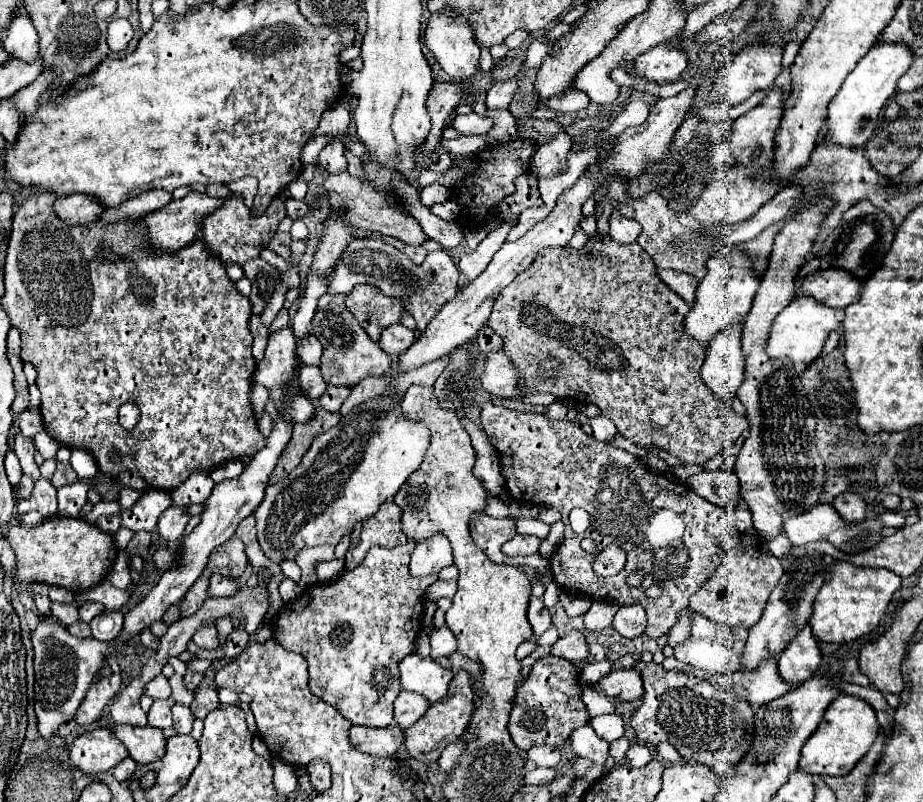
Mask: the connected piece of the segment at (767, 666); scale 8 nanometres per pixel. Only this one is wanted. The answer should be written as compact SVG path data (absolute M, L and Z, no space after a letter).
M767 659L759 665L757 671L753 673L727 673L727 675L707 675L703 671L699 671L701 679L709 679L715 681L719 685L743 685L747 689L747 701L755 707L765 705L781 695L785 695L787 691L791 691L793 687L789 683L785 683L779 673L777 673L777 661L775 659Z

